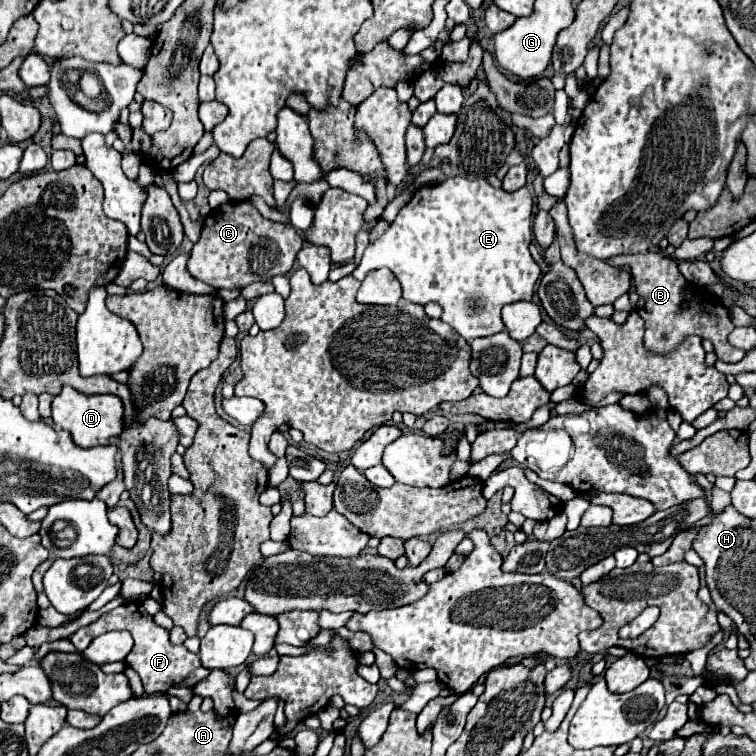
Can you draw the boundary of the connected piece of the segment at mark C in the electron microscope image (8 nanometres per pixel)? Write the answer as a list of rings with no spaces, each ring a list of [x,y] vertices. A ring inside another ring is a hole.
[[[228,200],[222,206],[214,208],[206,218],[204,218],[204,228],[200,240],[194,244],[188,260],[188,272],[210,284],[212,288],[244,288],[252,282],[268,282],[272,276],[286,274],[290,272],[298,250],[302,248],[302,236],[298,234],[296,228],[290,224],[276,224],[264,216],[260,216],[258,210],[246,210],[246,208],[256,208],[248,200]]]

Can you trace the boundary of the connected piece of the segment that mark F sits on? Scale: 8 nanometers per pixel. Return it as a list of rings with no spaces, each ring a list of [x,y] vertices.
[[[128,602],[128,604],[122,604],[106,614],[102,614],[96,622],[88,624],[86,628],[80,628],[78,632],[74,632],[70,636],[70,642],[76,646],[78,652],[84,652],[88,648],[88,644],[100,636],[100,634],[106,634],[110,630],[128,630],[134,638],[134,648],[132,652],[126,656],[126,664],[132,666],[142,684],[144,684],[144,692],[146,694],[158,694],[158,692],[166,692],[170,686],[174,684],[184,684],[184,686],[194,686],[198,680],[202,680],[204,676],[210,674],[208,668],[202,666],[200,658],[192,652],[188,652],[184,648],[184,644],[172,644],[170,642],[170,634],[168,630],[160,628],[152,616],[144,610],[142,602]]]

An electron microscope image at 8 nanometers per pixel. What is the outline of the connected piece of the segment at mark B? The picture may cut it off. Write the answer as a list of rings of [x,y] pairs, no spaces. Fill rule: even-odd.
[[[640,252],[630,256],[614,256],[608,258],[606,264],[630,264],[632,280],[638,292],[638,314],[644,320],[646,336],[644,344],[648,350],[664,354],[668,350],[674,350],[688,334],[696,334],[700,338],[708,338],[714,344],[714,352],[722,362],[740,362],[744,358],[744,350],[730,346],[728,334],[732,332],[732,320],[728,308],[716,298],[708,288],[702,286],[690,286],[690,282],[680,274],[676,260],[662,252]],[[684,290],[692,290],[692,296],[682,296]]]

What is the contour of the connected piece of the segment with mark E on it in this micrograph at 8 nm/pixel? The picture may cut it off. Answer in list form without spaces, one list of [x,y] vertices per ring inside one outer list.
[[[446,178],[442,184],[420,188],[414,194],[414,198],[400,210],[388,230],[364,250],[362,262],[352,272],[352,276],[362,280],[368,272],[386,266],[400,280],[402,298],[414,304],[440,304],[440,320],[450,324],[464,340],[470,342],[474,338],[492,336],[504,328],[500,318],[502,306],[516,300],[532,300],[534,284],[540,278],[540,266],[532,260],[528,250],[534,240],[532,210],[534,198],[528,188],[504,192],[502,188],[492,188],[484,178]]]

